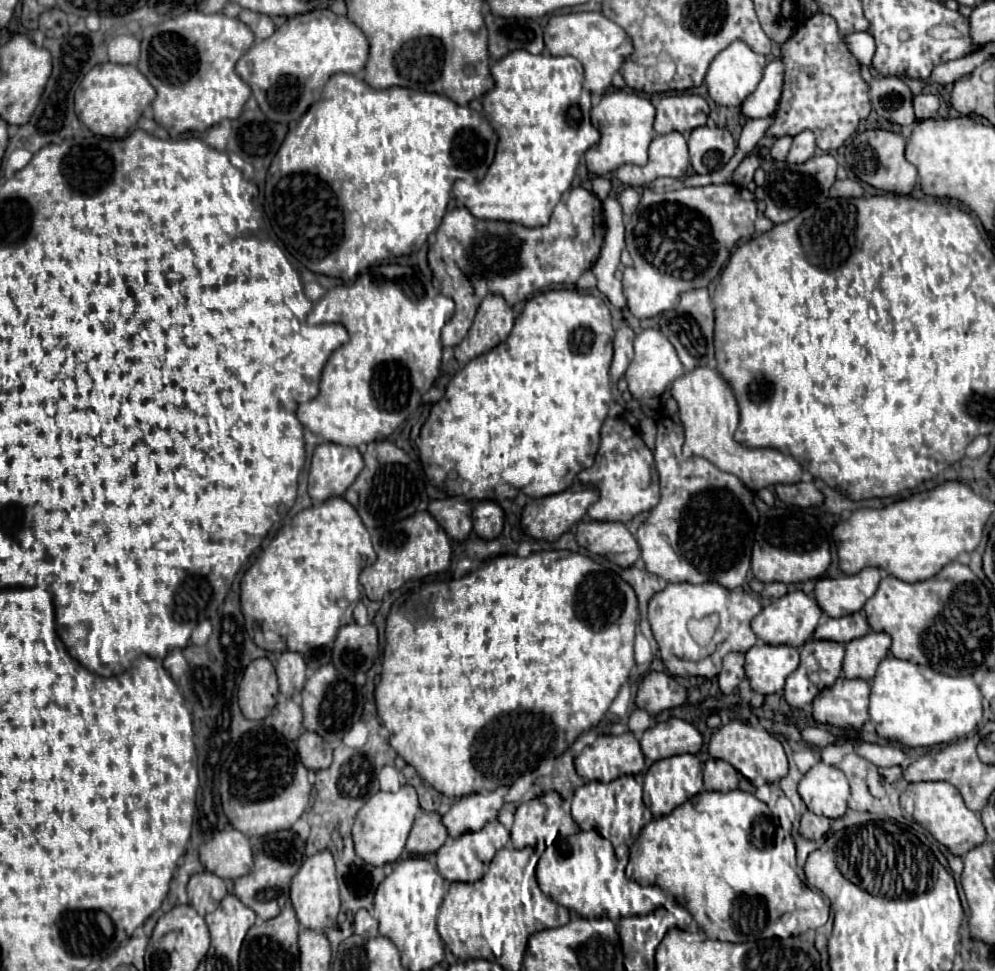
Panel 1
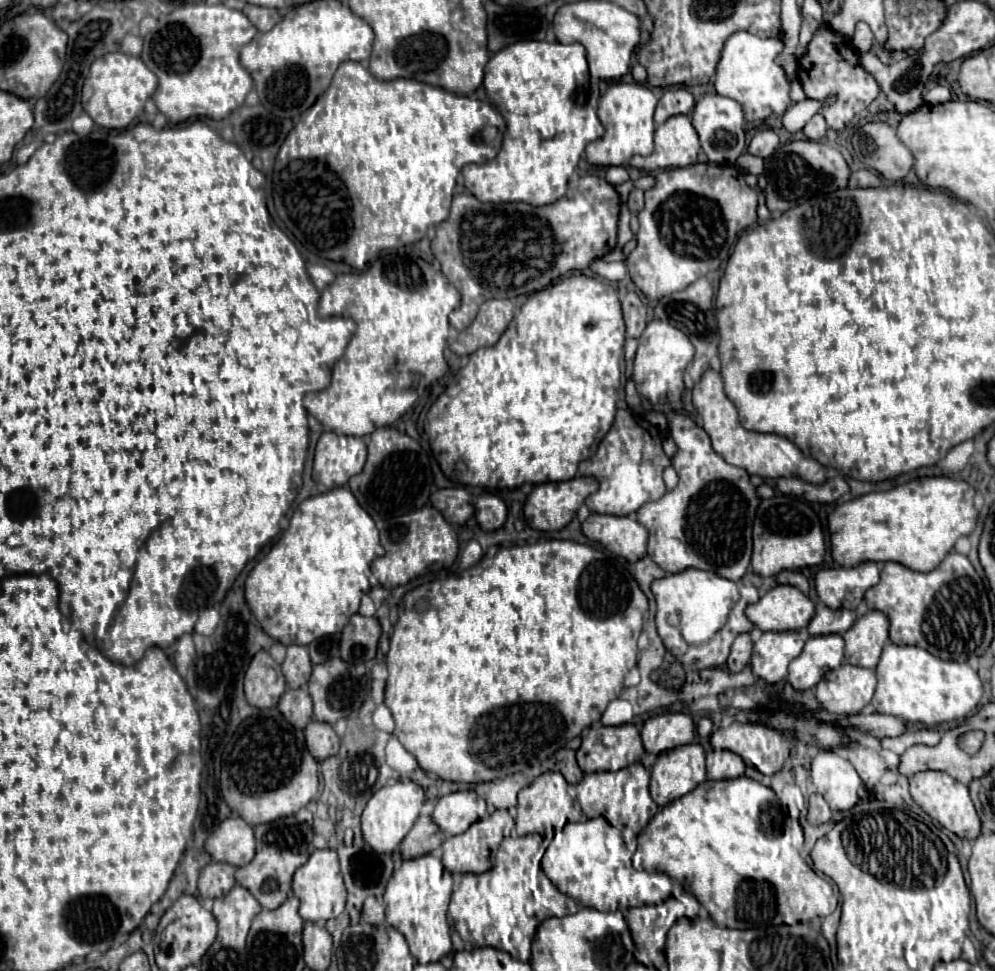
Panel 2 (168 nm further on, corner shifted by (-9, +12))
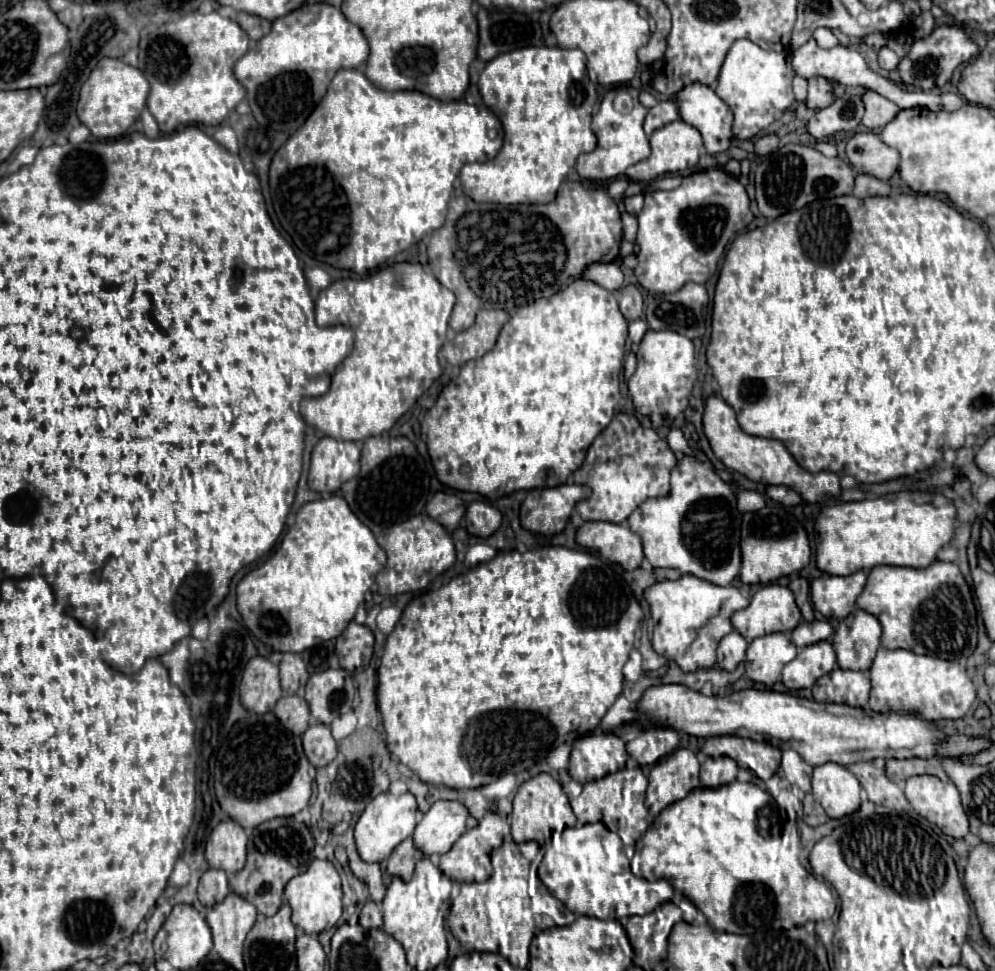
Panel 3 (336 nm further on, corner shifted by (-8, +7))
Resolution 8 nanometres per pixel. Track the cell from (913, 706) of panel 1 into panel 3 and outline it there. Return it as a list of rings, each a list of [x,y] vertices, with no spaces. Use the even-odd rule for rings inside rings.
[[[879,648],[871,666],[871,686],[871,710],[917,710],[929,720],[959,720],[977,698],[971,678],[957,662],[919,656],[911,650]]]

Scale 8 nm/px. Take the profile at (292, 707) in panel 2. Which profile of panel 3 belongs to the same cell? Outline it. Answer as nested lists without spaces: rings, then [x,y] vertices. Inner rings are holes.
[[[283,696],[275,706],[275,716],[281,720],[281,724],[291,730],[293,734],[303,734],[311,724],[309,706],[303,696]]]

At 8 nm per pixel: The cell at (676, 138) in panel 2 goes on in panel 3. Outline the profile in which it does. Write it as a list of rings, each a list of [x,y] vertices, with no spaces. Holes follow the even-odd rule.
[[[675,120],[675,122],[671,122],[671,124],[667,124],[667,126],[659,128],[659,130],[655,130],[649,140],[651,140],[651,156],[647,160],[637,162],[637,164],[633,164],[633,166],[627,168],[625,176],[629,180],[653,180],[653,178],[663,176],[667,172],[691,170],[697,164],[699,152],[703,148],[701,134],[693,126],[685,124],[683,120]]]

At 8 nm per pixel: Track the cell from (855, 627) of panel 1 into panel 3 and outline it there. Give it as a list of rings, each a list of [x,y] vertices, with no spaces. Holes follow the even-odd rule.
[[[813,620],[813,622],[801,622],[793,630],[793,644],[797,648],[805,648],[809,644],[829,640],[833,636],[833,626],[827,620]]]

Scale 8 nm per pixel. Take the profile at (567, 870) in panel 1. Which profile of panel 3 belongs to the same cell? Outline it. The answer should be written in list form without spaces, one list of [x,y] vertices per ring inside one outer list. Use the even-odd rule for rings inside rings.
[[[601,822],[565,830],[552,829],[550,838],[546,839],[543,834],[543,842],[539,844],[545,848],[539,864],[539,878],[549,892],[575,914],[601,920],[621,920],[623,916],[649,914],[673,898],[673,886],[669,880],[649,881],[637,878],[631,872],[630,861],[637,842],[629,842],[629,838],[607,830]]]

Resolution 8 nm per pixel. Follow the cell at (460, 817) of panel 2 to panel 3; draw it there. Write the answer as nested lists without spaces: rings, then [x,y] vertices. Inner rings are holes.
[[[457,800],[435,802],[415,828],[415,846],[425,856],[445,854],[455,844],[455,840],[467,830],[467,818],[467,806]]]

